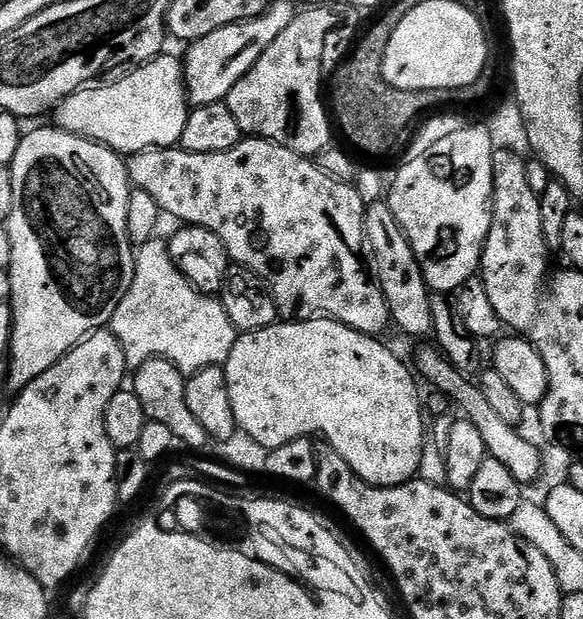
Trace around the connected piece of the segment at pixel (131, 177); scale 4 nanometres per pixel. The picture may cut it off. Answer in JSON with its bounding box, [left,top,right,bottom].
[126,137,390,337]

